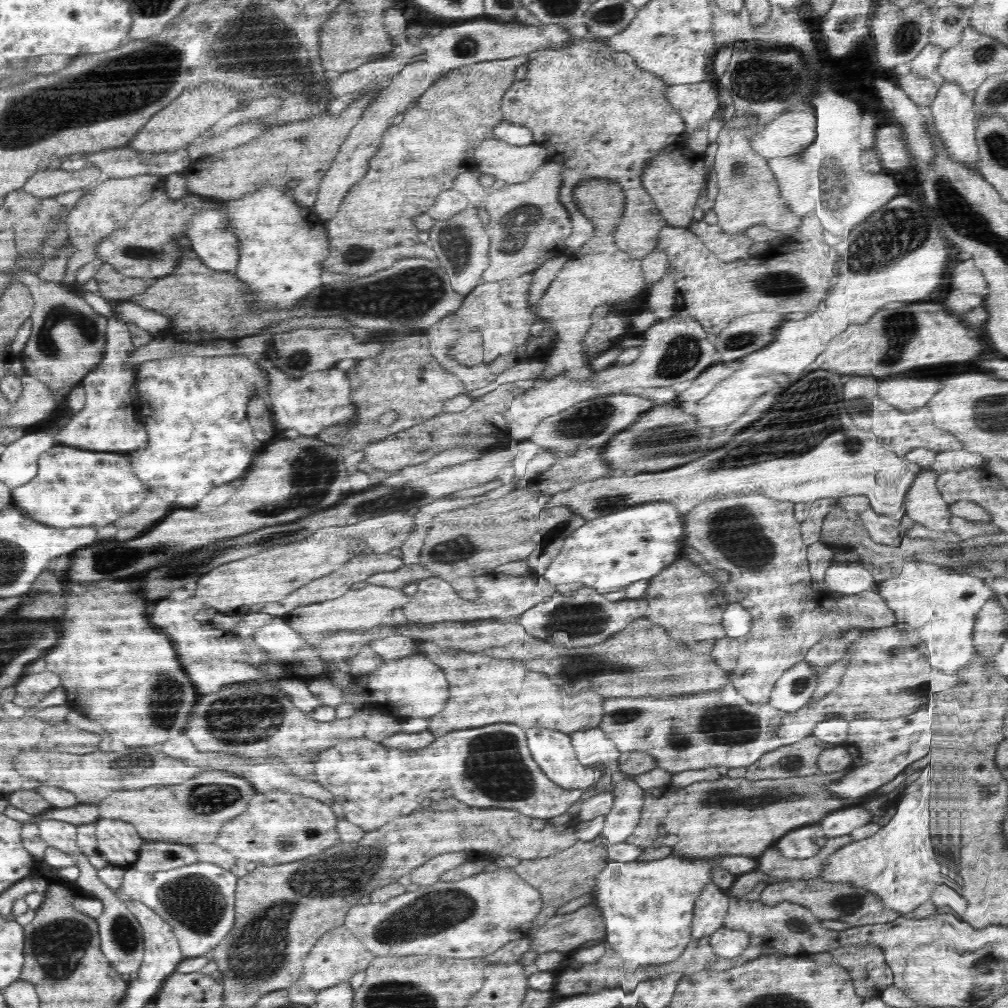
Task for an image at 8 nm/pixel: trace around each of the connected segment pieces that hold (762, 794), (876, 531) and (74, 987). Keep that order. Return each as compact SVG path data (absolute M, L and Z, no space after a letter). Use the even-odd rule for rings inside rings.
M806 736L794 744L777 748L763 754L755 764L747 767L746 778L720 778L689 784L684 789L674 789L671 784L664 784L645 792L641 820L634 828L628 844L648 848L660 836L658 827L663 826L668 835L678 836L679 842L672 847L672 853L688 859L704 859L721 856L749 856L759 861L760 871L772 879L814 879L822 875L822 866L828 856L832 856L840 846L852 842L846 834L829 838L823 853L818 859L790 860L784 858L774 845L780 837L788 835L804 824L820 823L820 820L838 808L844 806L844 800L828 796L828 784L840 780L846 772L820 774L817 764L819 754L834 746L822 742L814 736ZM808 776L808 778L802 778Z
M866 508L859 513L859 517L874 541L891 547L900 545L905 532L916 523L905 515L896 519L891 515L874 512L872 508Z
M51 880L33 921L23 926L25 959L19 980L33 984L42 1002L112 1000L123 998L128 988L129 982L113 970L100 948L97 920L72 909L72 900L78 894L79 891L72 886L66 888Z

